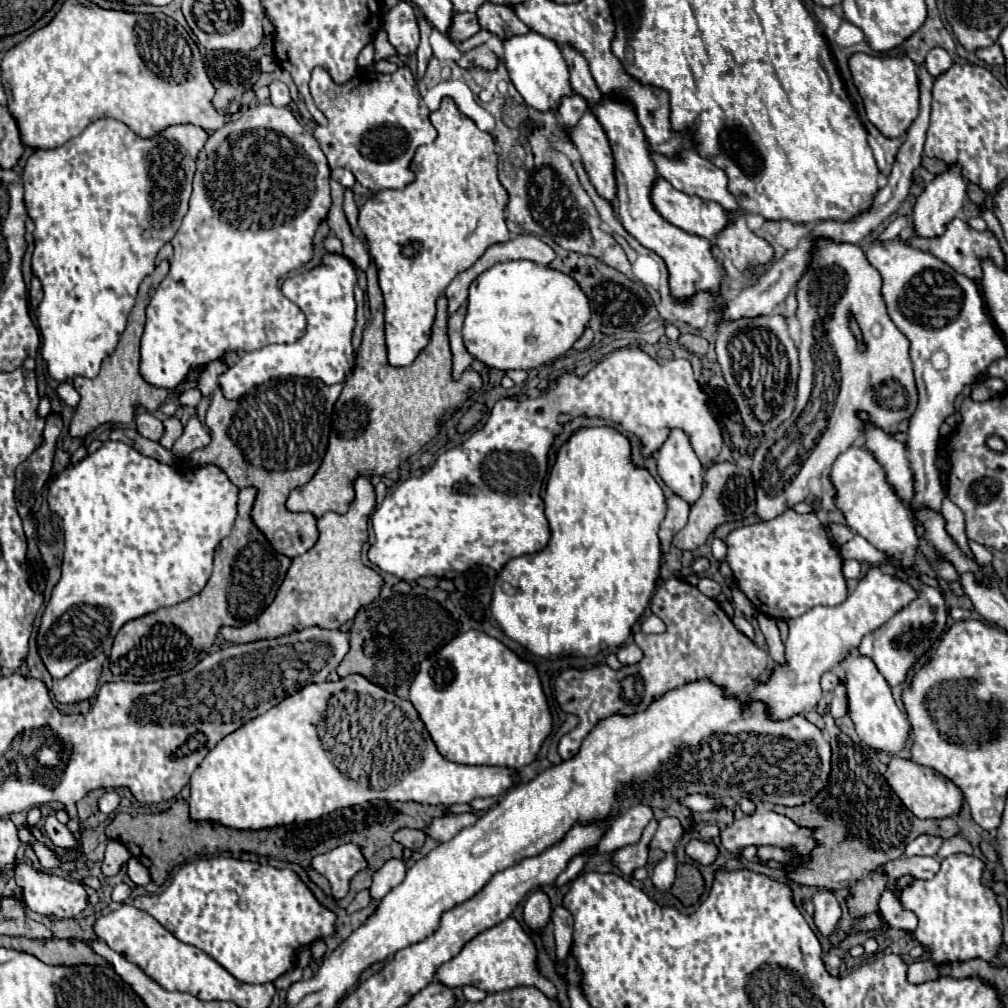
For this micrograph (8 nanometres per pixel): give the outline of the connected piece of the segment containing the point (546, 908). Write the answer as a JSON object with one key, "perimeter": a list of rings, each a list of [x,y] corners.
{"perimeter":[[[534,892],[526,899],[523,907],[523,920],[526,924],[536,930],[536,928],[544,928],[544,924],[548,922],[552,912],[550,906],[550,898],[546,892]]]}

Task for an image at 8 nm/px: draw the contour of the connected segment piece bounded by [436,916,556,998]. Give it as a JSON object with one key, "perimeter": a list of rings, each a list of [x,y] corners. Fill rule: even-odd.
{"perimeter":[[[510,916],[504,922],[488,928],[488,930],[480,932],[476,938],[472,938],[458,956],[454,956],[450,962],[446,962],[438,968],[436,978],[450,988],[472,984],[484,992],[504,992],[504,990],[516,988],[518,984],[536,986],[546,996],[554,998],[556,986],[552,980],[548,980],[546,976],[540,974],[536,962],[538,962],[538,950],[536,950],[536,944],[534,944],[530,932],[514,916]]]}

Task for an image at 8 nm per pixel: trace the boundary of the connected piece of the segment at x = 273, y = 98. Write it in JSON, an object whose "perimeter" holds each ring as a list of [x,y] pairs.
{"perimeter":[[[272,82],[270,84],[270,102],[274,106],[288,106],[292,102],[290,98],[290,92],[288,92],[288,86],[282,84],[282,82]]]}

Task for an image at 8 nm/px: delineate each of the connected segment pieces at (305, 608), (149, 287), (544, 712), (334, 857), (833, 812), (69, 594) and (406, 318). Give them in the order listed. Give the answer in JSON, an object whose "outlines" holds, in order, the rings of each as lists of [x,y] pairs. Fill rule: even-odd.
{"outlines":[[[[358,478],[354,482],[354,492],[356,496],[346,514],[326,512],[322,518],[318,518],[318,542],[302,556],[292,558],[286,580],[264,614],[240,628],[220,628],[224,640],[244,644],[262,638],[278,638],[308,626],[340,628],[356,616],[358,608],[370,604],[380,594],[382,576],[360,562],[362,544],[368,540],[368,514],[376,504],[374,488],[368,478]]],[[[162,262],[162,270],[154,270],[150,276],[146,276],[138,288],[138,296],[136,296],[136,304],[134,308],[130,310],[130,316],[128,316],[128,326],[122,334],[122,340],[118,342],[118,348],[102,362],[102,368],[100,368],[100,374],[96,378],[82,378],[82,376],[76,376],[74,378],[74,388],[78,390],[78,394],[82,396],[78,408],[76,408],[76,414],[70,422],[70,436],[72,438],[86,438],[92,430],[96,430],[100,424],[106,424],[106,422],[114,422],[114,424],[130,424],[132,418],[134,418],[134,408],[140,402],[140,394],[144,392],[144,408],[148,412],[154,412],[158,410],[158,406],[166,400],[168,394],[172,394],[172,390],[162,390],[162,388],[154,388],[154,386],[148,386],[142,376],[138,374],[138,348],[140,348],[140,336],[142,336],[142,330],[144,330],[144,322],[146,322],[146,316],[144,316],[144,310],[156,290],[156,286],[162,282],[164,278],[164,264]]],[[[480,630],[456,636],[432,658],[426,658],[410,686],[410,700],[436,742],[438,752],[458,764],[522,768],[536,758],[542,742],[552,732],[552,714],[534,664],[524,662],[514,650]]],[[[342,844],[332,852],[314,857],[311,866],[328,878],[332,896],[346,896],[352,876],[366,868],[366,858],[358,844]]],[[[834,718],[826,720],[826,730],[832,744],[832,772],[826,788],[808,804],[794,808],[774,806],[774,812],[792,818],[796,824],[818,828],[814,836],[820,846],[814,848],[810,862],[800,864],[796,872],[790,872],[794,882],[828,890],[848,888],[850,884],[862,880],[868,872],[892,860],[892,850],[906,846],[916,836],[930,834],[948,840],[960,834],[956,818],[920,820],[910,810],[906,810],[872,762],[870,752],[842,734],[836,728]]],[[[116,440],[104,442],[94,454],[68,466],[48,490],[48,506],[62,516],[66,540],[62,576],[52,588],[36,634],[38,654],[50,676],[64,678],[88,658],[108,654],[114,636],[126,622],[198,594],[210,578],[214,548],[230,534],[236,500],[238,488],[218,466],[184,474]]],[[[442,98],[440,108],[430,114],[430,122],[438,130],[438,138],[416,150],[410,162],[410,170],[416,176],[414,182],[404,190],[376,192],[364,202],[358,216],[358,226],[366,236],[368,254],[378,270],[378,282],[384,294],[386,346],[388,362],[392,366],[412,364],[418,352],[428,344],[436,316],[436,298],[446,290],[456,274],[468,270],[486,248],[492,244],[504,244],[510,238],[504,216],[508,194],[498,182],[498,158],[494,154],[492,136],[478,130],[470,118],[462,116],[452,98]]]]}

